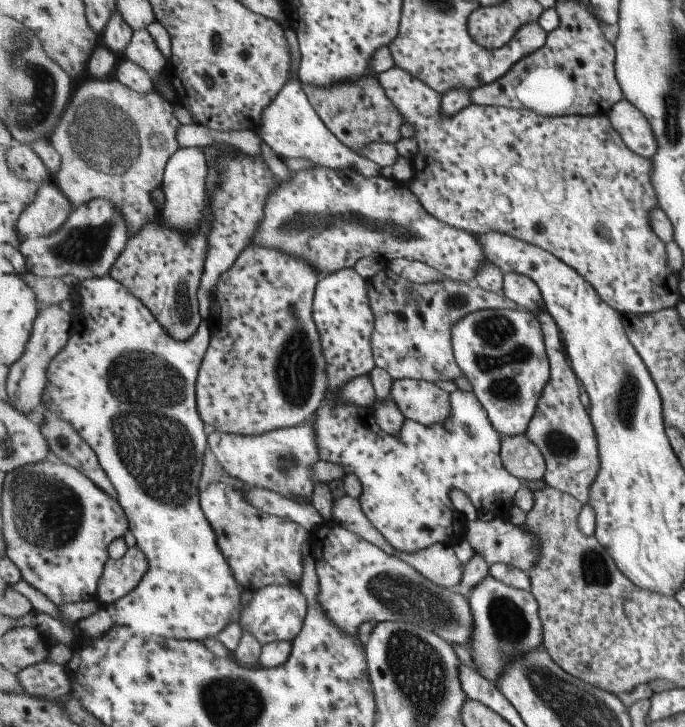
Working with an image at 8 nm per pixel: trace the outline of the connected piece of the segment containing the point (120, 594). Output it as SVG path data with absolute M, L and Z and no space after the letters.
M139 546L129 547L127 554L119 560L110 557L101 578L98 603L111 605L120 601L141 584L147 572L149 560Z

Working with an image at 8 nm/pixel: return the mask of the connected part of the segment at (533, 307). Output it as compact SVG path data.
M506 273L504 278L505 296L523 306L534 315L546 308L545 298L536 282L525 274Z

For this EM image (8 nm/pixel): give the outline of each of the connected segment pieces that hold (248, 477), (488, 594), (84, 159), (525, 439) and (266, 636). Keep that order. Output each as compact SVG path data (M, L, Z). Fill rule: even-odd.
M311 421L300 427L279 428L259 436L215 431L208 435L208 446L232 478L247 482L251 487L273 490L289 499L293 494L311 499L316 491L313 468L321 455L317 432Z
M489 575L473 588L469 594L469 604L472 605L473 620L477 622L473 626L470 656L477 670L493 684L497 685L501 676L507 672L507 666L511 666L517 656L544 647L544 621L541 620L540 602L531 591L517 590Z
M86 75L76 83L73 96L75 98L72 97L71 104L65 107L63 118L50 138L62 160L61 170L54 181L75 209L99 197L111 200L120 208L129 226L130 241L145 228L145 224L160 218L161 211L151 202L151 192L162 187L168 162L181 148L175 138L181 124L175 118L174 104L155 89L149 94L135 92L115 76L99 80Z
M526 433L504 437L501 458L505 468L522 482L543 481L548 470L544 453Z
M273 584L254 592L253 600L240 610L239 624L263 646L275 641L293 641L303 630L308 610L308 597L298 585Z

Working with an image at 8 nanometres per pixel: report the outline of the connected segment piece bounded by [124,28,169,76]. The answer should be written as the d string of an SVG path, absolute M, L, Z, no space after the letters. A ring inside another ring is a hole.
M148 28L134 31L133 38L124 53L124 58L137 62L151 76L157 72L164 72L169 67L165 53L161 52L160 45L157 44Z

